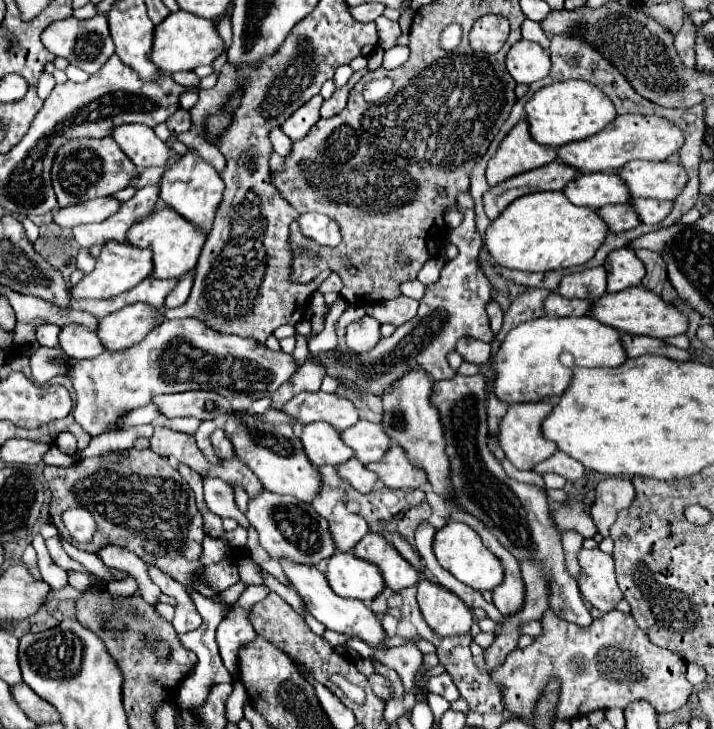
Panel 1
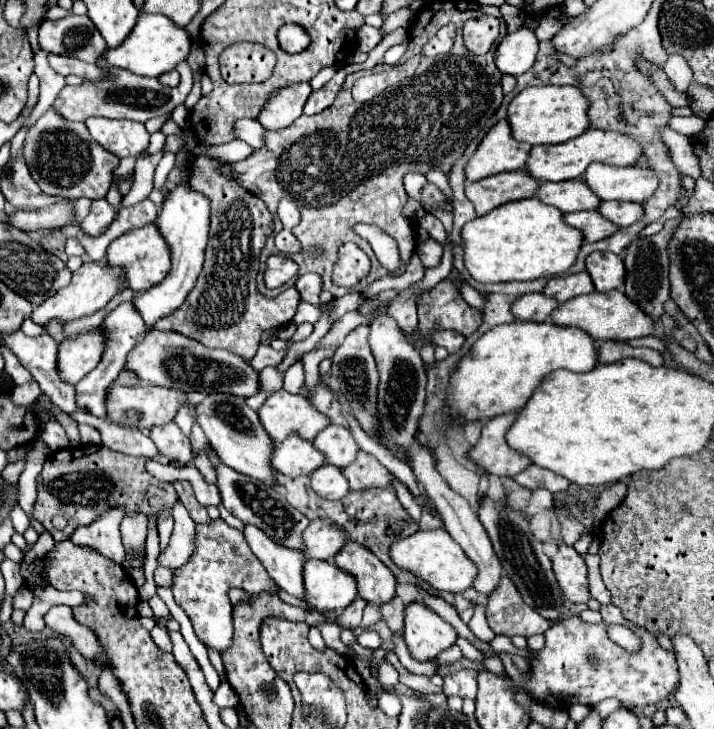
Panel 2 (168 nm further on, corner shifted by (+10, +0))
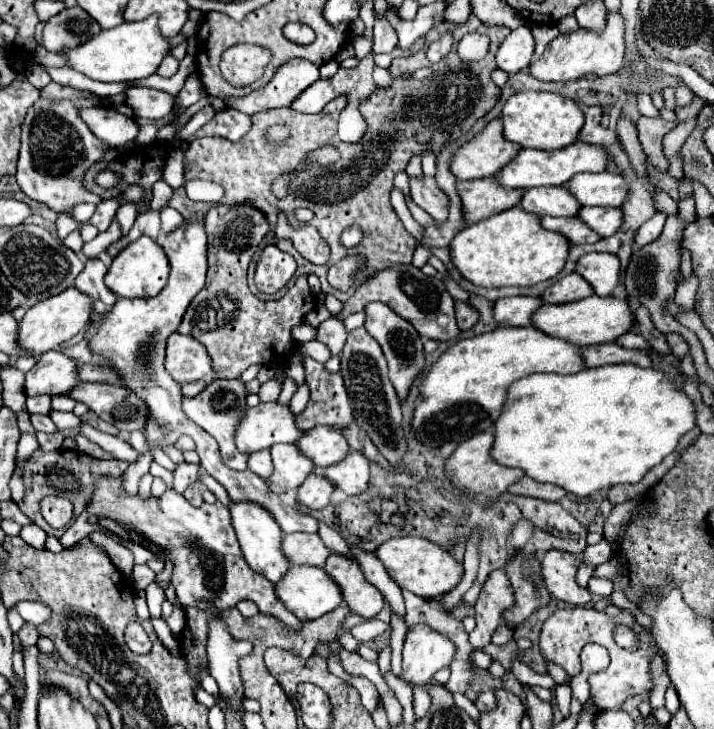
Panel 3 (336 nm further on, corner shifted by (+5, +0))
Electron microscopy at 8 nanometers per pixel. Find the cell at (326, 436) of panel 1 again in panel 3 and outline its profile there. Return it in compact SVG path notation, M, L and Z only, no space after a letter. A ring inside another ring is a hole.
M274 445L272 447L274 471L266 479L266 485L272 493L284 493L296 489L312 473L314 465L294 449L294 445Z

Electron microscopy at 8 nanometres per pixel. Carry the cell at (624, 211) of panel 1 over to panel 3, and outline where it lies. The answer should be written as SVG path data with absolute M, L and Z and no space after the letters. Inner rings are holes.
M542 217L540 225L548 231L564 235L570 243L594 243L598 241L598 233L586 229L576 217Z

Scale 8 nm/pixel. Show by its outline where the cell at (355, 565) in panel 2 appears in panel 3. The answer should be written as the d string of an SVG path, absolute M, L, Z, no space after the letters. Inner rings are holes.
M330 555L324 563L324 571L340 587L342 599L352 613L364 619L374 619L380 613L380 609L384 607L384 597L374 585L364 579L354 557Z

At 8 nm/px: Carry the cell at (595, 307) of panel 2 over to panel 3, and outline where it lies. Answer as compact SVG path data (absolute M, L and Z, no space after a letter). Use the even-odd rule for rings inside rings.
M590 295L582 301L572 301L572 303L566 303L566 305L540 305L532 313L532 325L536 329L540 329L542 333L546 333L550 337L564 339L564 341L568 341L576 347L614 341L620 335L630 331L632 319L634 319L634 315L632 315L630 307L626 305L626 301L610 297L610 295L608 297Z

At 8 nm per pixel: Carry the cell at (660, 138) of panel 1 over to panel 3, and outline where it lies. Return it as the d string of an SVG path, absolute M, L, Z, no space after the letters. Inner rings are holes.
M582 141L572 143L566 149L556 149L556 151L536 151L536 149L520 149L518 155L506 165L502 171L494 175L498 185L504 185L506 189L530 189L530 187L540 187L540 185L552 185L560 187L574 177L574 173L598 173L604 171L606 167L606 153L598 149L596 145L582 145Z

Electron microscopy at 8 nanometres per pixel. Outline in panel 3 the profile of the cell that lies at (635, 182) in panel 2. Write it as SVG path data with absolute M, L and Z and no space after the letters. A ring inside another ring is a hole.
M578 173L574 175L566 189L576 197L580 205L598 207L620 207L626 201L628 185L618 173Z

